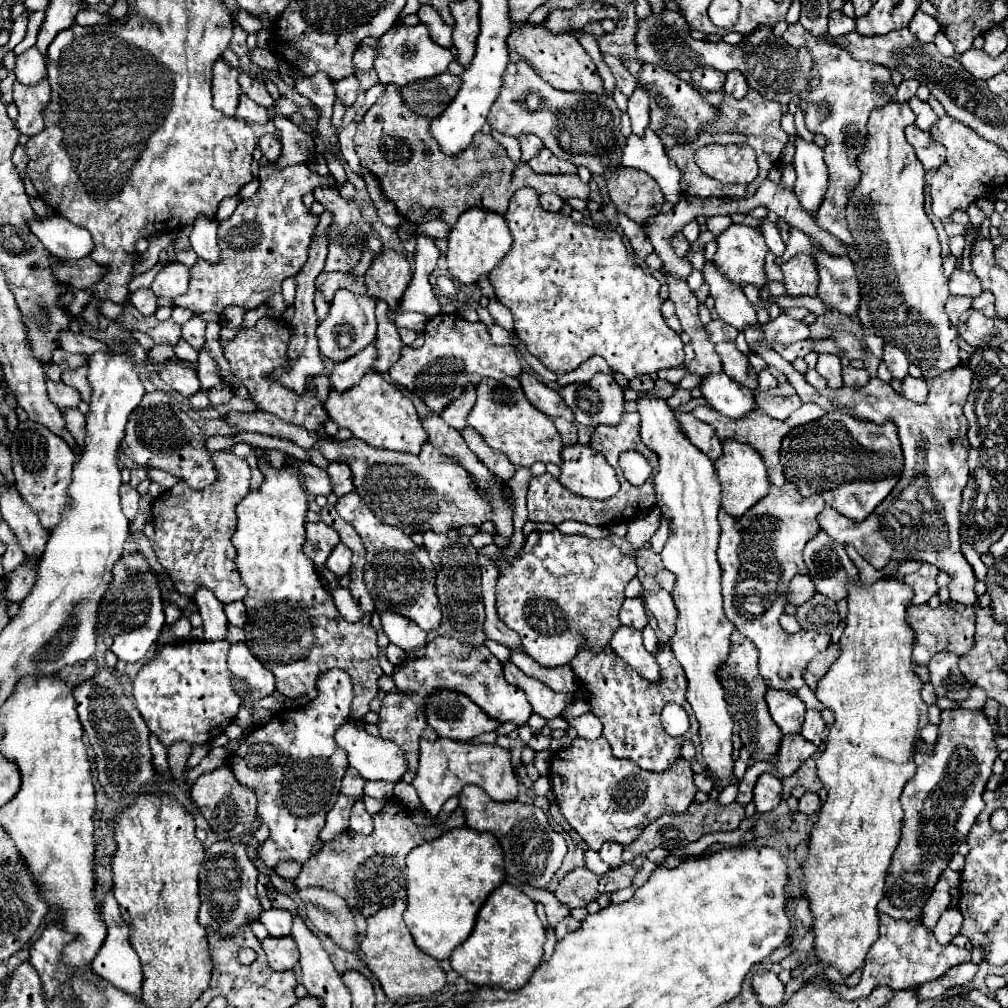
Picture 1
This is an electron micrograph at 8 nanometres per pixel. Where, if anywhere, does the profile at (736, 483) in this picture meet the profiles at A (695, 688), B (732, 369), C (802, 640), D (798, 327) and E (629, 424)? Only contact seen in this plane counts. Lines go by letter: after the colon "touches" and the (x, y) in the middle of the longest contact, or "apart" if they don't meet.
A: touches (718, 483)
B: apart
C: touches (750, 508)
D: apart
E: apart

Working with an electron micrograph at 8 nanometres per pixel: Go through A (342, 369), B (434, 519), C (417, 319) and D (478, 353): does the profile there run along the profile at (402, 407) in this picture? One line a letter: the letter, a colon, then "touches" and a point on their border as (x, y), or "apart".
A: touches (352, 386)
B: touches (389, 449)
C: apart
D: touches (400, 386)

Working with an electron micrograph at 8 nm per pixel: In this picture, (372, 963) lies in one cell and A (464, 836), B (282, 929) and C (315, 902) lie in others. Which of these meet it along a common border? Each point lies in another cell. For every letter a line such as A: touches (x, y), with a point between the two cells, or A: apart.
A: touches (412, 936)
B: apart
C: touches (358, 946)

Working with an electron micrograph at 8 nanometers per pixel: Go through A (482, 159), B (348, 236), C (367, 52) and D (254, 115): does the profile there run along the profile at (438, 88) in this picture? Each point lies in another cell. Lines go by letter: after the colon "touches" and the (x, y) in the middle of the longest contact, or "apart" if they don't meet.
A: touches (410, 108)
B: apart
C: apart
D: apart

